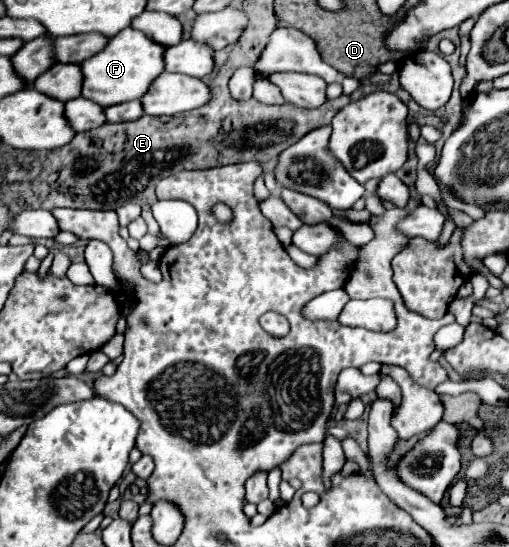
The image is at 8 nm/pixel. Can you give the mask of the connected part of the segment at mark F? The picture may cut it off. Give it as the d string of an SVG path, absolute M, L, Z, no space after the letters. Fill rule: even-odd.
M124 28L122 32L112 36L98 54L86 58L80 64L84 76L82 96L100 106L140 98L148 90L150 82L164 70L162 54L164 54L164 46L152 42L150 38L146 38L142 32L134 28Z

